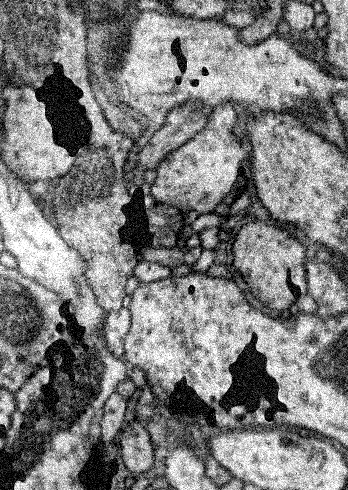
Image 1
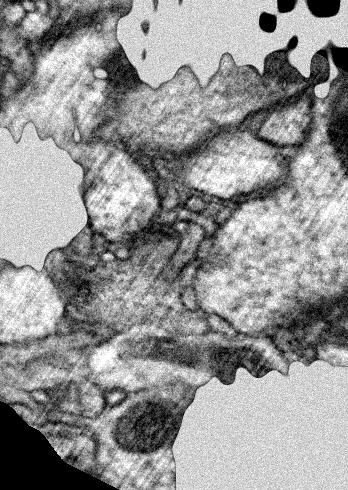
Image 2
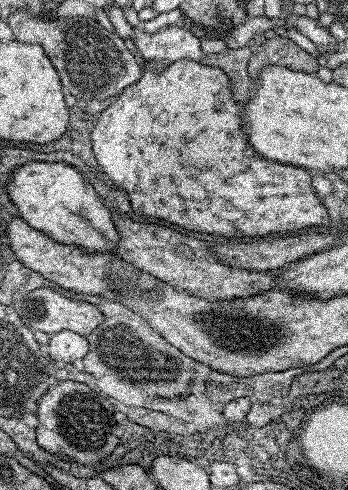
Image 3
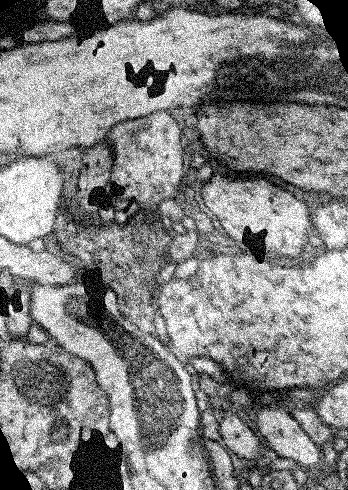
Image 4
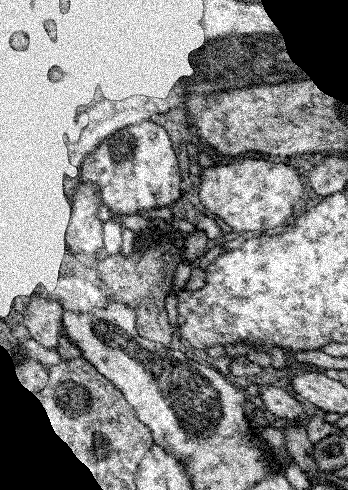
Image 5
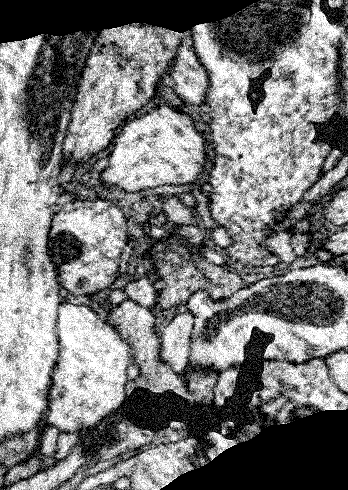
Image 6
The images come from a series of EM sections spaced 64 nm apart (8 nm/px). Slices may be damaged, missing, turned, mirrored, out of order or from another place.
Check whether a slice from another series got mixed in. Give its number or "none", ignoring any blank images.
3

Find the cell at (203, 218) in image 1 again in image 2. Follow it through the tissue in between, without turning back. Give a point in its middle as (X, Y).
(171, 200)

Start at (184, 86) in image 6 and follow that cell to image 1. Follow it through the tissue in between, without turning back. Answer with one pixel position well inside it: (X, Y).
(334, 297)

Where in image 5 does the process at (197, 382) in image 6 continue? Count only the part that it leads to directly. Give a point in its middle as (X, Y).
(68, 350)

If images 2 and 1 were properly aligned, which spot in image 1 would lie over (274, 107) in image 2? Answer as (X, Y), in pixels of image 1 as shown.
(342, 266)

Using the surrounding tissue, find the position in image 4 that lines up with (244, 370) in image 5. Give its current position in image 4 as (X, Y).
(215, 385)

